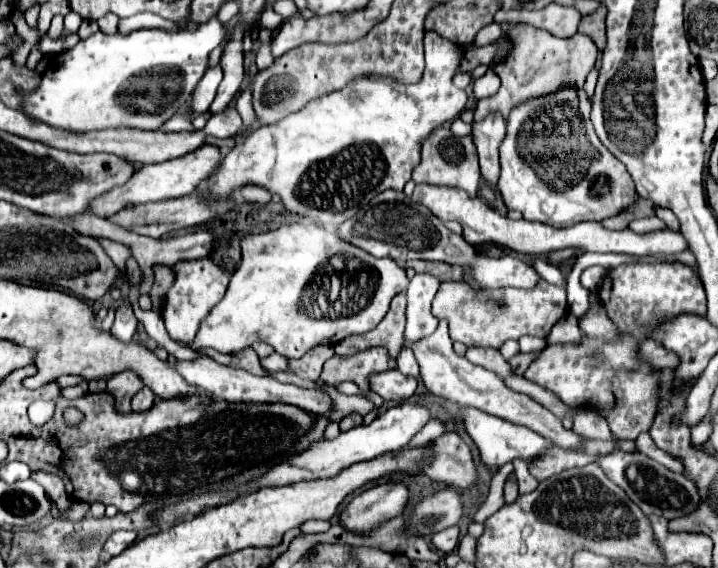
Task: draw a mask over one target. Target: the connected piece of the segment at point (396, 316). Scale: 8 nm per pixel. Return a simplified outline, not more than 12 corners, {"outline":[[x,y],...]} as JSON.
{"outline":[[407,296],[391,300],[387,316],[367,334],[335,344],[337,356],[383,346],[397,360],[403,350]]}

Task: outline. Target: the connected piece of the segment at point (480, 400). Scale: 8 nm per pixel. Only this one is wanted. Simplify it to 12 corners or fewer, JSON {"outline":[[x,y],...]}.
{"outline":[[449,324],[411,348],[435,396],[527,426],[561,448],[585,438],[453,352]]}

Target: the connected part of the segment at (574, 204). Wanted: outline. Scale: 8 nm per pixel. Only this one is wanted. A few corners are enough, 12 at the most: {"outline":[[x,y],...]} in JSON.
{"outline":[[573,84],[507,118],[497,190],[565,228],[637,200]]}

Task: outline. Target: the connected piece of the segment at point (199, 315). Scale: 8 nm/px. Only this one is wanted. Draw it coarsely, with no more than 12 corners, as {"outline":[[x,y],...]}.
{"outline":[[209,258],[177,262],[161,316],[189,344],[231,276]]}

